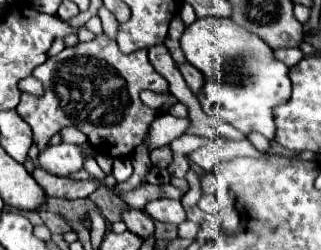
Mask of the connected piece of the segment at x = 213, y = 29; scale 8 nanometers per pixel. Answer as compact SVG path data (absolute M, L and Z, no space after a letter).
M200 18L184 30L182 52L206 78L198 94L206 114L232 124L244 136L260 132L268 140L274 140L274 108L290 100L290 78L286 64L274 56L272 48L264 40L232 24L228 18Z

